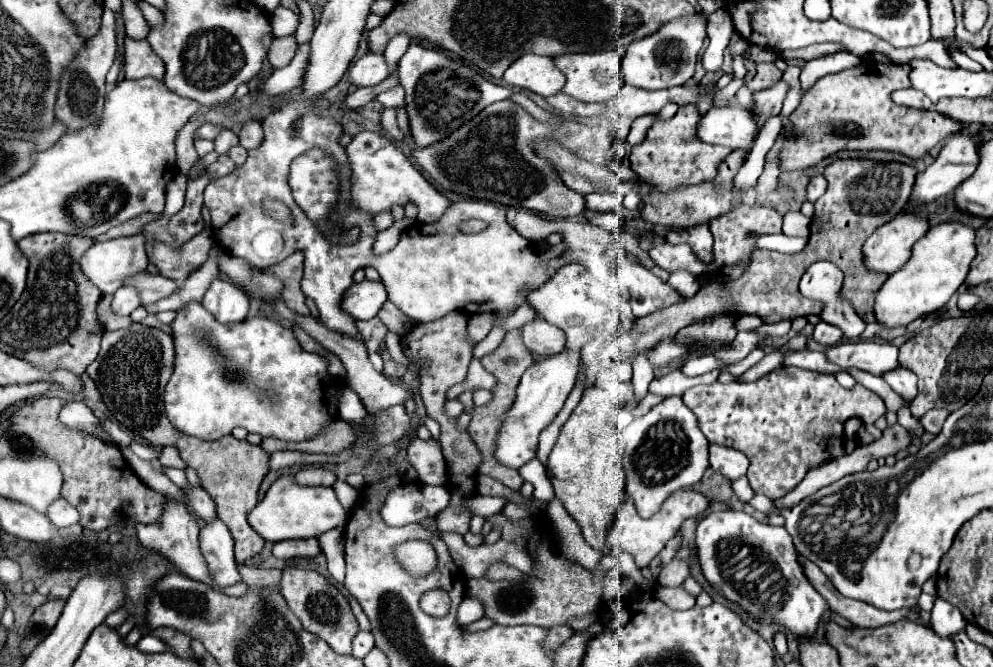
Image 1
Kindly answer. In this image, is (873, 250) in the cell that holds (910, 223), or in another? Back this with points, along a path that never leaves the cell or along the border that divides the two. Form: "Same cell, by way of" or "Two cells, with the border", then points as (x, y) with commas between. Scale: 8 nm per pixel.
Same cell, by way of (892, 242)

